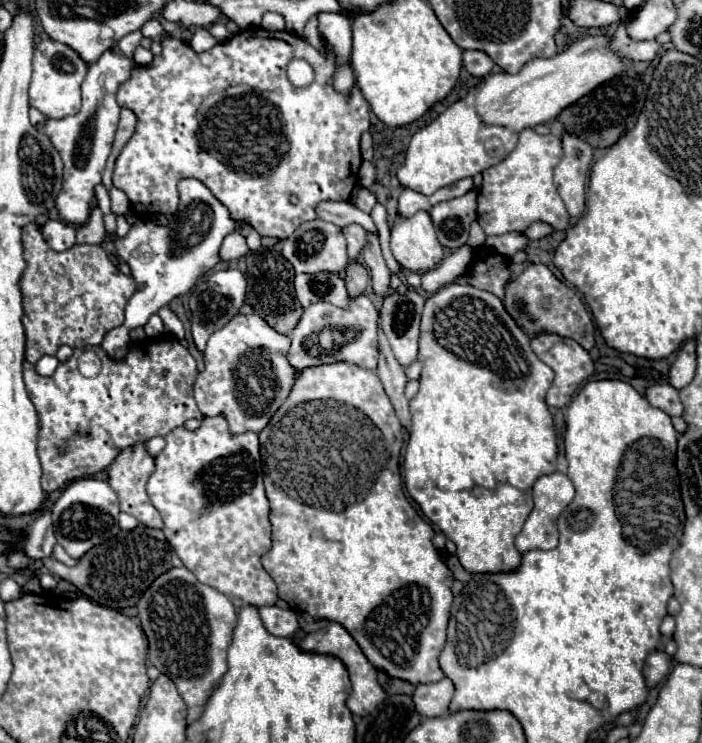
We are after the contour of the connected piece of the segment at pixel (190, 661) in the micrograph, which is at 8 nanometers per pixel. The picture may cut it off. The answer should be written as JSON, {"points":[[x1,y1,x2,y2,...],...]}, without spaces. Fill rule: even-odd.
{"points":[[185,566,161,574,137,602,139,620,149,640,151,664,167,674,187,704,187,724,201,718,205,704,227,672,227,648,237,626,235,606,215,588,201,584]]}

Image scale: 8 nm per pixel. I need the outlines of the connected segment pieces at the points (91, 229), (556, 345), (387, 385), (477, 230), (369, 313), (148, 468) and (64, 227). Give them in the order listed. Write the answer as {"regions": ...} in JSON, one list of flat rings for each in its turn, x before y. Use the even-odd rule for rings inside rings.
{"regions":[[[91,208,87,222,77,228,77,242,79,244,101,244,103,236,105,236,103,212,99,208]],[[541,334,539,338,531,338,531,348,537,354,537,358,543,360,555,372,555,380,553,380,551,388,547,390,547,404,555,406,555,408,565,408,571,402,573,394,579,390,579,386,593,374,591,356,585,354,585,350,577,342,573,342,569,338,549,336,549,334]],[[379,330,379,364,377,364,377,370,375,372,381,378,383,388,385,388,387,396,391,398,401,424,405,428,409,428,411,426,409,400,403,394,405,384,407,384,407,376,405,376,403,368,399,366,399,362,395,360,395,356,391,352,391,346,389,346,387,336,383,334,383,330]],[[473,222,471,224,471,234,469,234,469,246,473,246,473,248,479,248,479,246,483,246,483,242,485,242,485,232,481,230,481,226,477,224,477,222]],[[359,296,359,298,351,298,349,302,349,310,341,310,337,306,331,306,329,302,317,302,315,306,309,306,299,324,295,326,295,330,291,330,289,338,291,338,291,348,287,352,287,360,295,370,303,370,309,366,319,366,319,364,329,364,329,362,351,362,357,364,361,368,369,368,375,370,375,362,377,362,377,322,379,322,379,312,373,306,373,302,367,296],[323,328,335,328,339,332,349,332,353,330,355,336,351,340,347,340,339,350,331,350,331,352,313,352,311,346,305,344,305,340,313,334,319,334]],[[137,442,135,446,129,446,125,450,119,452,119,456,115,458,115,462,109,466,109,486,117,492,119,496,119,504,121,504,121,512,127,512,131,516,135,516,143,526,149,528,163,528,163,520,161,514,157,512,157,508,151,504,147,492,145,492,145,484,149,480,149,476,155,472,155,458,147,452,145,442]],[[49,220,43,228,43,238,47,240,47,244,61,252,61,250,67,250,75,244,75,226,73,224,67,224,63,220]]]}

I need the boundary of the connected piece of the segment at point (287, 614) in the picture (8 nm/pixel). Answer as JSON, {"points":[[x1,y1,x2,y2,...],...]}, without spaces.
{"points":[[263,606,259,608,259,616,263,620,263,626,275,636,291,638,295,630,299,628,297,614,293,610,283,610,277,606]]}

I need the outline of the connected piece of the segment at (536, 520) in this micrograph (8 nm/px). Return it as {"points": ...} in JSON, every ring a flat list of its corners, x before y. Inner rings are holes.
{"points":[[553,472,553,474,545,474,541,476,535,484,533,484,533,500,535,506,529,514,529,518,525,520,523,530,519,532,519,536,515,538,515,546,519,552,527,552,527,550,551,550,557,546,557,518,559,514,569,506,569,502,573,500,575,490,573,484,569,480,567,474,561,472]]}

